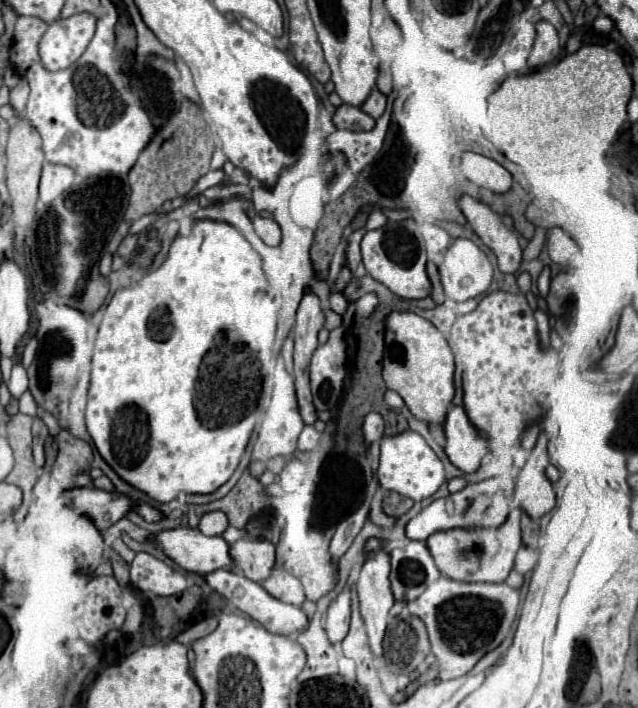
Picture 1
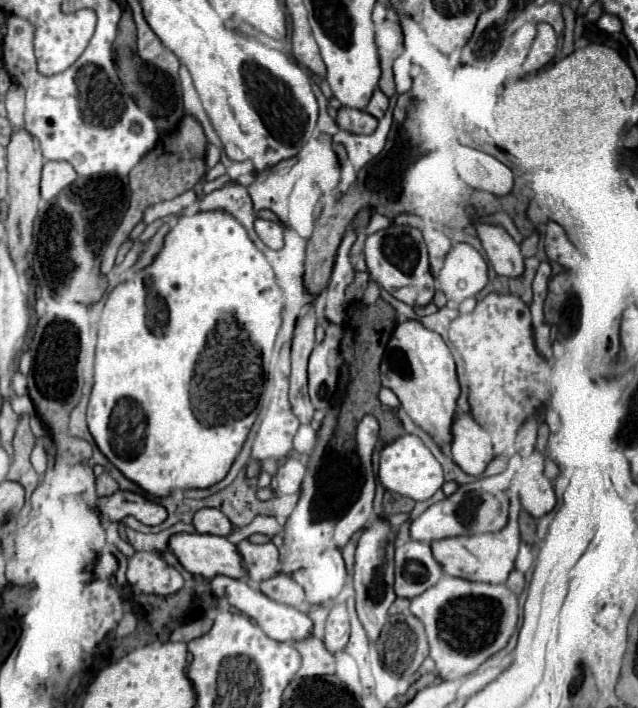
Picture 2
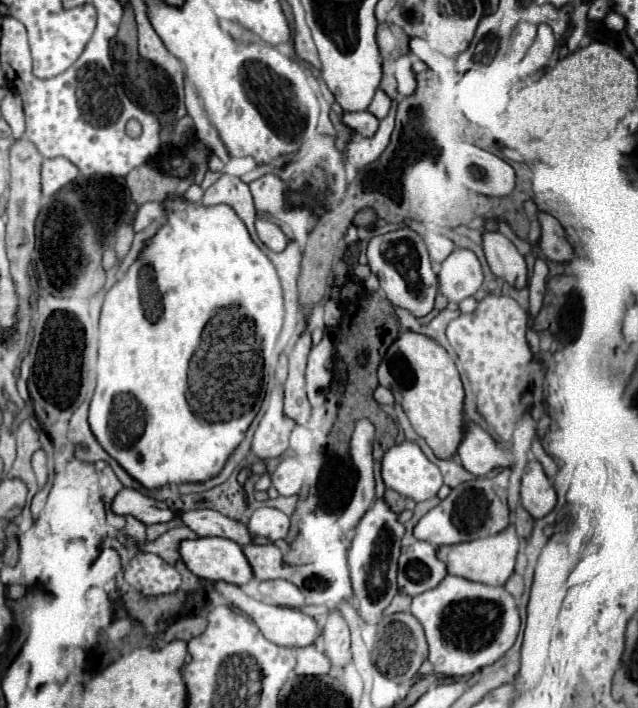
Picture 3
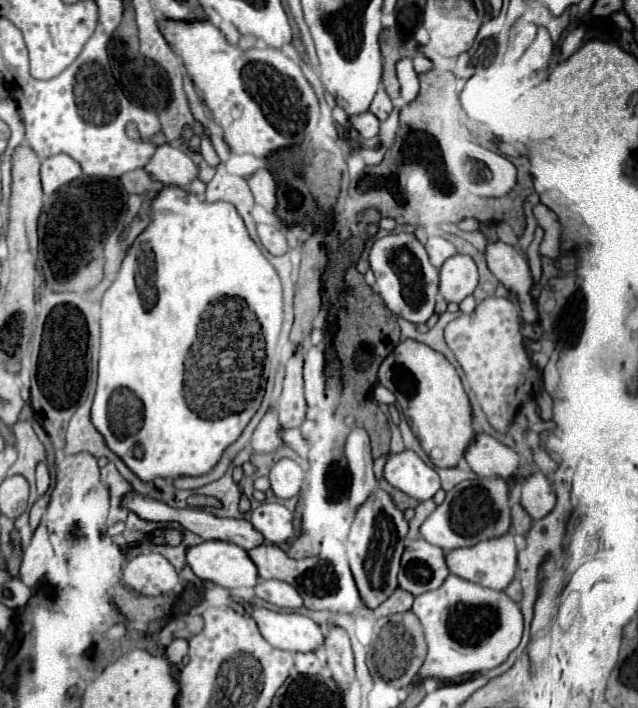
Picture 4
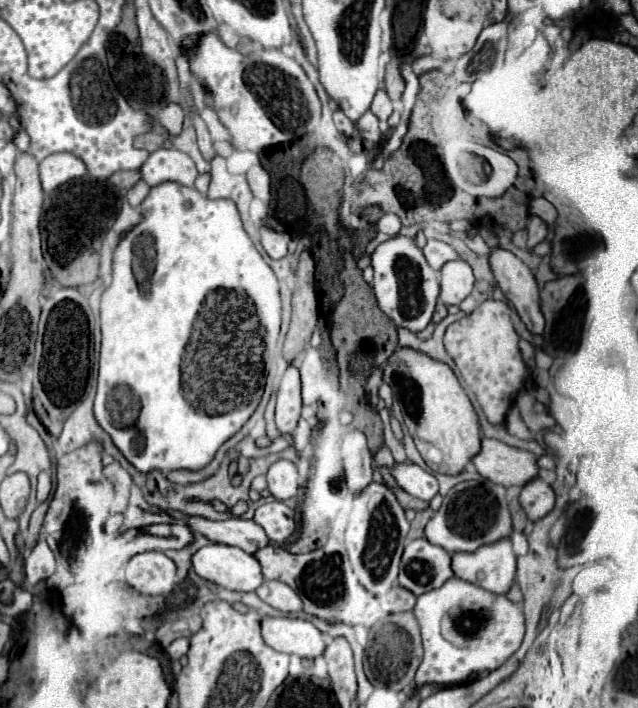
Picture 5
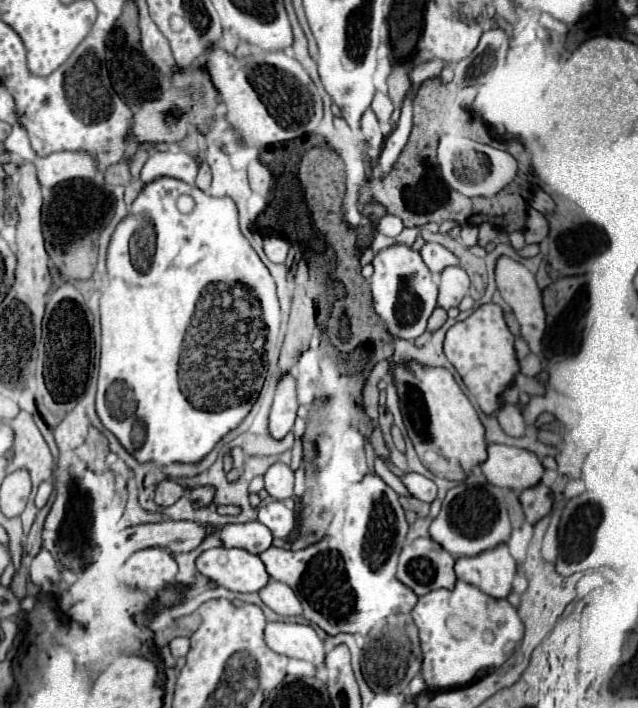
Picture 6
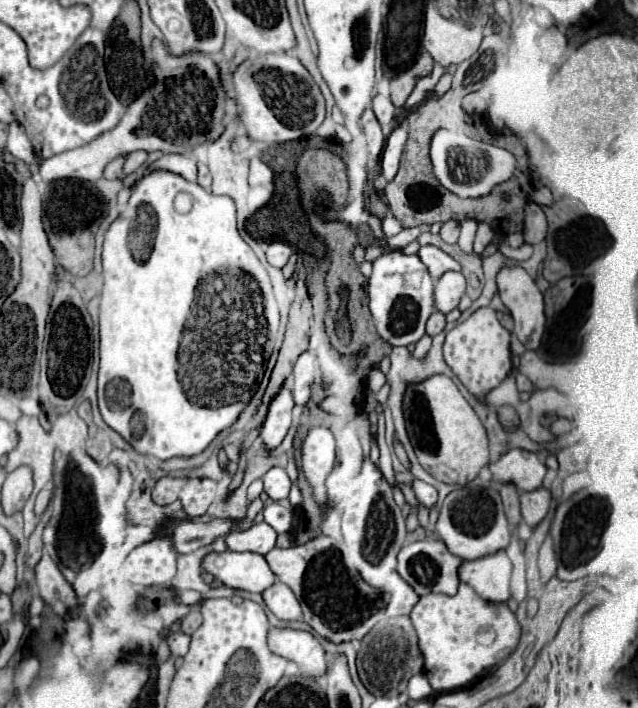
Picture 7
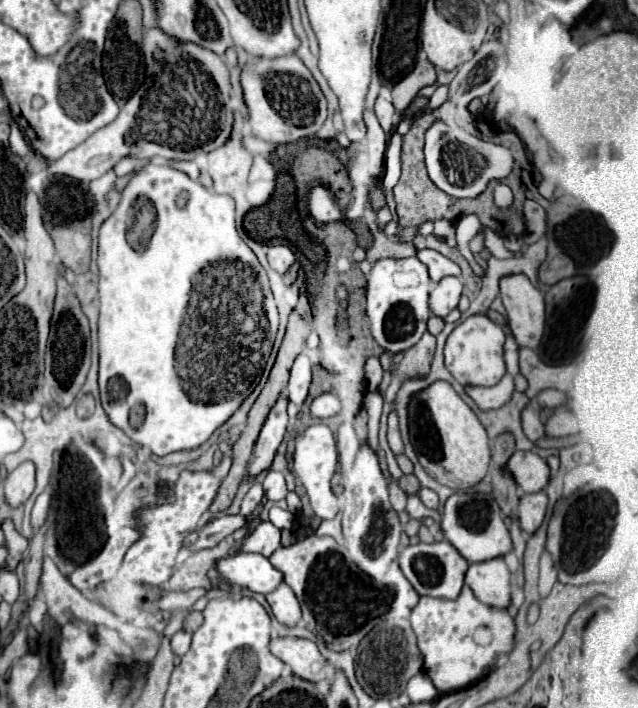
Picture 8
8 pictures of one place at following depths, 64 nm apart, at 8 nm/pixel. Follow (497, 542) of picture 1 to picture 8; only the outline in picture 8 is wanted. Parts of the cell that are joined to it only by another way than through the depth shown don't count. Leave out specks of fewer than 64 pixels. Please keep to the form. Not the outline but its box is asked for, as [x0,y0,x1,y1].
[466,558,510,608]

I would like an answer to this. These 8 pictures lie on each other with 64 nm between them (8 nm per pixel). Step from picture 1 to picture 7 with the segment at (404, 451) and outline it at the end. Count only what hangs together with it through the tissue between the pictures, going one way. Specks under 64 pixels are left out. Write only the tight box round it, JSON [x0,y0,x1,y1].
[412,480,438,508]

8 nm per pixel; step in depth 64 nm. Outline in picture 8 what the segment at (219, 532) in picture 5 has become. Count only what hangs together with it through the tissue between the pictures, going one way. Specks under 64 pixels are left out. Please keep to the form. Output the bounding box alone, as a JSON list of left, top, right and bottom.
[242,522,280,556]

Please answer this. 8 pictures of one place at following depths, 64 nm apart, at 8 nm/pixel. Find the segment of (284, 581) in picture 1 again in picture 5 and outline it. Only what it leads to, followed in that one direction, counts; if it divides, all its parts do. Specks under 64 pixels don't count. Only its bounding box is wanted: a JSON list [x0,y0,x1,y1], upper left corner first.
[256,580,302,614]

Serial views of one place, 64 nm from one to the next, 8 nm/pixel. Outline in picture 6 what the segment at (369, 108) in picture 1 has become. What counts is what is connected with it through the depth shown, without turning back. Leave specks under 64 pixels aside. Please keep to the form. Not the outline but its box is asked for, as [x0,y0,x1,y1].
[372,92,394,134]

